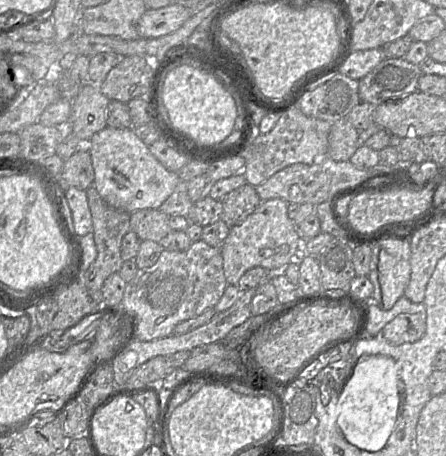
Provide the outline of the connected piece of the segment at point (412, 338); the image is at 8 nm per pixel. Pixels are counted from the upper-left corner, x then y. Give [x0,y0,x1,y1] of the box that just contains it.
[380,313,426,345]

